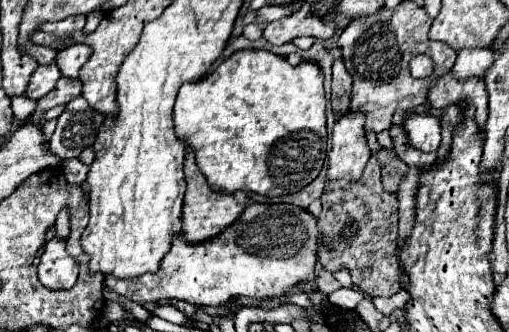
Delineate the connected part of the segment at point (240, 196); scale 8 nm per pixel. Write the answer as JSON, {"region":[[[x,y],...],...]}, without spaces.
{"region":[[[192,147],[186,151],[186,161],[184,161],[184,173],[186,173],[186,195],[184,195],[184,207],[182,207],[182,237],[186,241],[198,243],[204,241],[208,237],[218,235],[220,231],[224,231],[248,205],[246,193],[244,191],[236,191],[236,193],[216,193],[208,187],[204,175],[200,173],[198,165],[196,165],[196,157]]]}

